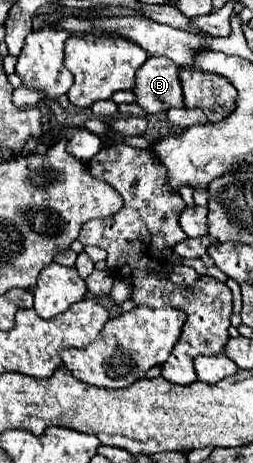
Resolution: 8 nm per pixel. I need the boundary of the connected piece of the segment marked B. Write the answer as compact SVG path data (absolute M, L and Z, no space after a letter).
M148 58L136 74L136 102L148 112L166 112L184 106L180 68L166 58Z

